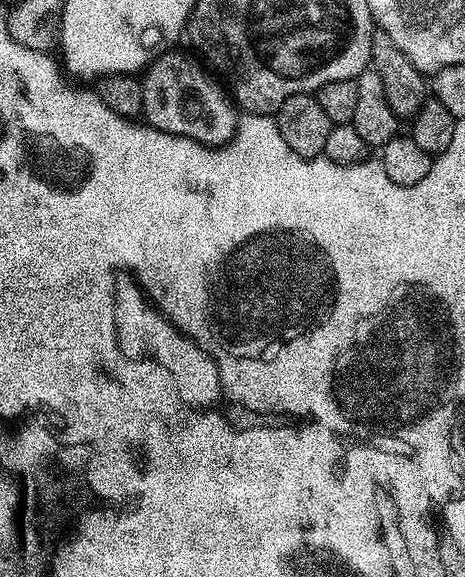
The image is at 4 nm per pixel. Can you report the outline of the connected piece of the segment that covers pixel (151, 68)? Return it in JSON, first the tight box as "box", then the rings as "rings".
{"box":[143,52,238,147],"rings":[[[175,52],[161,53],[143,70],[143,120],[170,135],[189,137],[213,147],[224,145],[236,133],[238,109],[233,98],[219,80],[211,81],[190,58]]]}

